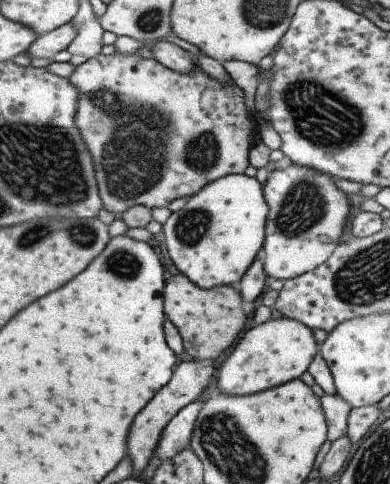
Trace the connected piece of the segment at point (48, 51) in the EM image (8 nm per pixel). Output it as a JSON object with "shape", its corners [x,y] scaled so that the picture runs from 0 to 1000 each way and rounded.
{"shape":[[[179,48],[159,50],[133,64],[97,74],[74,95],[67,110],[77,118],[131,122],[146,105],[172,101],[190,81],[195,58]]]}

